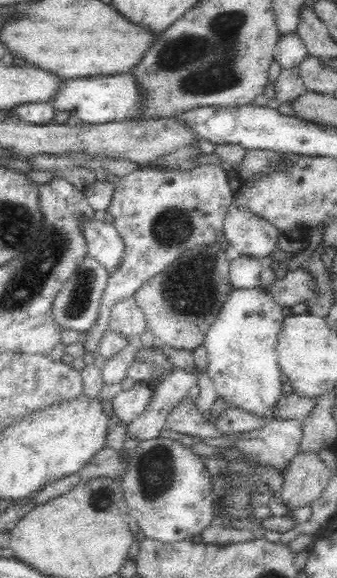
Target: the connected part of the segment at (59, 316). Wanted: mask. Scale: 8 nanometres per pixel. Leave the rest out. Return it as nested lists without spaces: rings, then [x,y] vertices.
[[[90,256],[84,258],[74,274],[64,284],[51,304],[51,320],[64,329],[73,329],[80,333],[87,332],[99,315],[100,302],[103,298],[109,275],[101,264]]]

